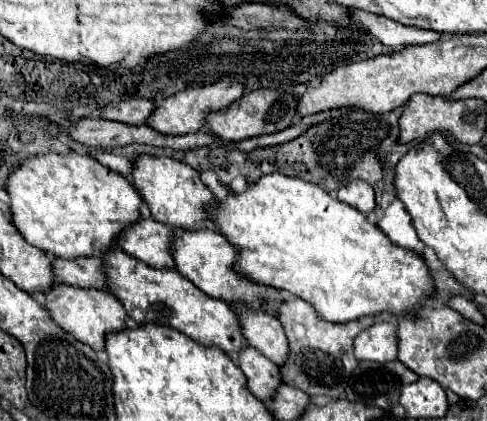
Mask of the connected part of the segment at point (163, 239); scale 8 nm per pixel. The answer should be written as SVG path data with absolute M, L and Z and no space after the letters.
M148 218L130 226L118 246L150 268L176 268L172 256L168 256L168 240L172 240L172 236L174 230L170 226Z

